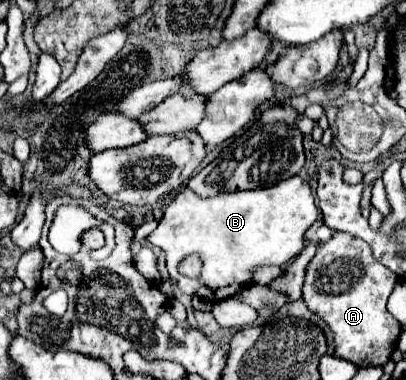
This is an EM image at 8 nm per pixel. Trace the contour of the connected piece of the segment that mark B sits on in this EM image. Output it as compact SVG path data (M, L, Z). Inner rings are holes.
M299 175L265 189L223 193L211 199L199 199L183 187L163 209L159 225L147 239L165 251L169 275L183 293L205 301L219 301L251 285L249 271L253 267L285 265L299 255L305 245L303 235L317 215L319 209L315 207L311 187ZM189 253L199 253L203 257L199 279L183 277L177 271L177 263Z

